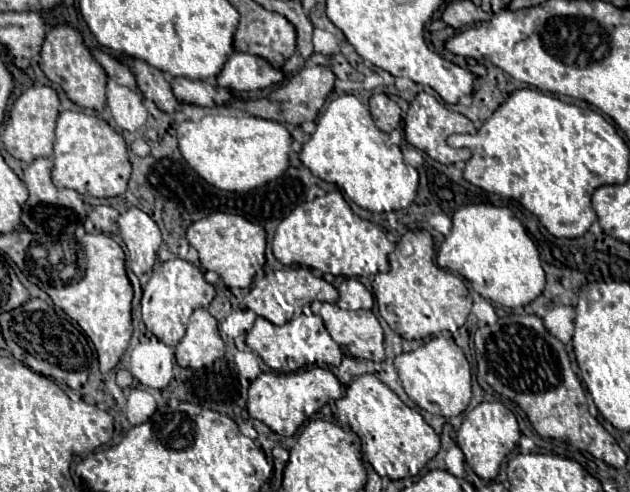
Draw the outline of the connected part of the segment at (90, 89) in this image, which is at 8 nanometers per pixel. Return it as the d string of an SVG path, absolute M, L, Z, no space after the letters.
M58 24L54 26L48 34L46 34L46 40L42 44L42 70L44 74L60 84L68 98L72 102L76 102L78 106L82 108L92 108L92 110L102 110L104 104L106 104L106 72L104 68L92 58L90 50L84 46L84 40L82 40L82 34L72 28L70 24Z

